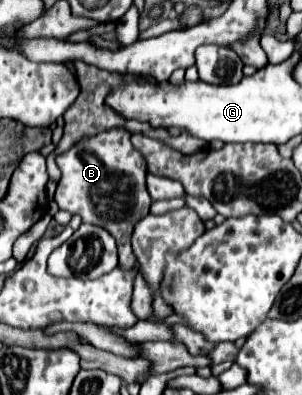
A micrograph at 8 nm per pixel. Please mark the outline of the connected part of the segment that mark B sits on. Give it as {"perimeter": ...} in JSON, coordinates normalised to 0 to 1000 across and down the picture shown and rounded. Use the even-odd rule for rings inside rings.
{"perimeter":[[[368,327],[301,352],[268,352],[228,382],[189,392],[189,418],[209,438],[182,489],[195,529],[268,544],[281,565],[341,570],[368,585],[394,625],[394,671],[434,676],[447,661],[434,590],[447,565],[493,539],[507,509],[480,473],[487,413],[474,392],[434,372],[434,337],[421,327]]]}

